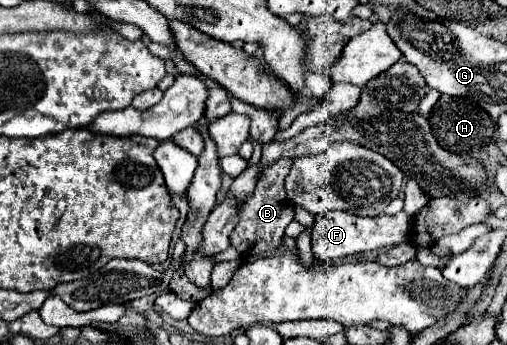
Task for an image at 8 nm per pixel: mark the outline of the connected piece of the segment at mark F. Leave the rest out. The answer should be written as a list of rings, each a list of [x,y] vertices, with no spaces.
[[[328,211],[324,217],[316,219],[312,227],[312,253],[316,261],[336,261],[348,255],[360,255],[374,249],[392,249],[394,245],[408,239],[412,229],[412,215],[400,211],[398,215],[380,215],[380,217],[358,217],[344,211]]]

